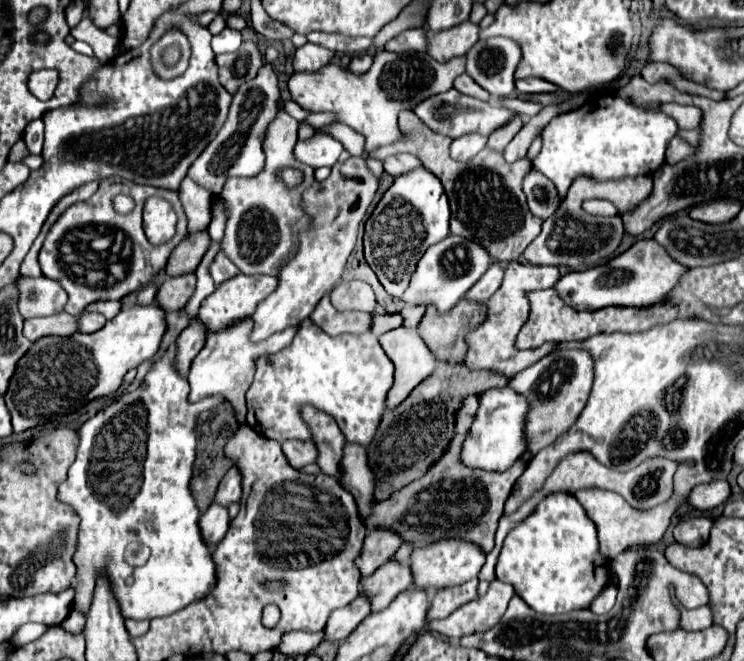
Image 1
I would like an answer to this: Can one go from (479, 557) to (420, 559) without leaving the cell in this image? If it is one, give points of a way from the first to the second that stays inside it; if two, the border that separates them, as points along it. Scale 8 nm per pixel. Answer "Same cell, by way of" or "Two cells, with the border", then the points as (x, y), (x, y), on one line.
Same cell, by way of (471, 552), (445, 576)

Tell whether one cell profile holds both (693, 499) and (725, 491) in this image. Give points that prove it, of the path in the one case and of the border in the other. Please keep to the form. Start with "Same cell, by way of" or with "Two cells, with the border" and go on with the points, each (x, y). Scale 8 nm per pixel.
Same cell, by way of (709, 502)

